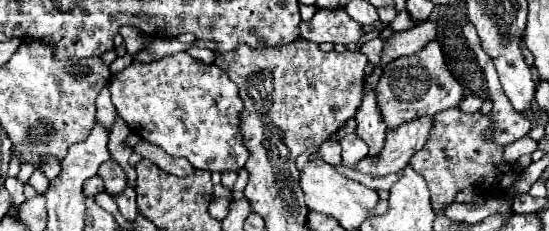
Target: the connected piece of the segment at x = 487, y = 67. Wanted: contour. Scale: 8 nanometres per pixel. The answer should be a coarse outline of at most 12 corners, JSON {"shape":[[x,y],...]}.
{"shape":[[473,24],[461,34],[474,52],[493,103],[493,140],[501,146],[529,134],[531,122],[517,112],[493,60],[481,48]]}

